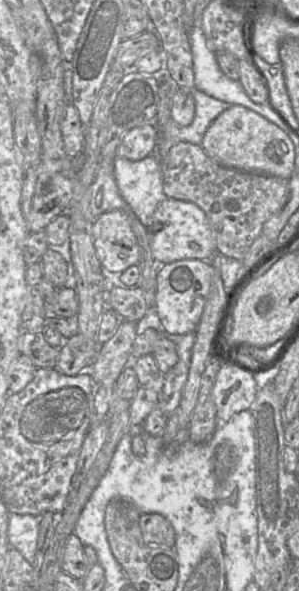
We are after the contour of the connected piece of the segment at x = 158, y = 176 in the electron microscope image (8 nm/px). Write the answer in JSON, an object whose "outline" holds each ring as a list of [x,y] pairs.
{"outline":[[[155,153],[137,161],[117,155],[114,176],[123,199],[141,223],[148,226],[157,206],[167,198],[163,189],[161,159]]]}

